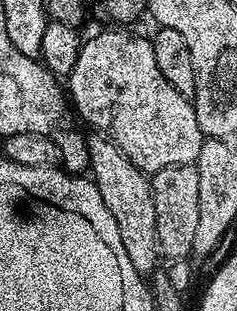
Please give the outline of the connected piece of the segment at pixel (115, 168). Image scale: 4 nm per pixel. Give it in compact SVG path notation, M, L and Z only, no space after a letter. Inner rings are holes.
M91 134L87 136L89 148L90 179L95 181L97 190L101 190L101 198L109 214L113 214L113 222L117 222L117 230L121 230L121 242L125 246L125 254L129 254L129 262L133 262L133 270L151 274L161 260L159 243L157 242L157 210L153 206L153 194L148 173L143 172L108 136Z

